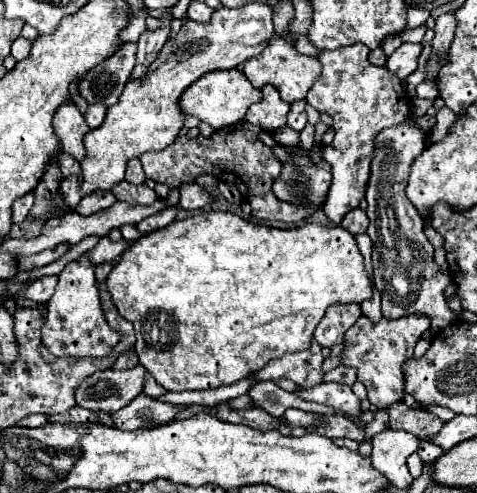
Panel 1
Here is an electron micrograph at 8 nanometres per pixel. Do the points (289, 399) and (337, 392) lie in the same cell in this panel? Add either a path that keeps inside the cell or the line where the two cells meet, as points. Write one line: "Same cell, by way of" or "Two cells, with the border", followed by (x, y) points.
Two cells, with the border (294, 393), (298, 398), (308, 402), (316, 402), (316, 404), (323, 404), (324, 406), (328, 405), (340, 414)

